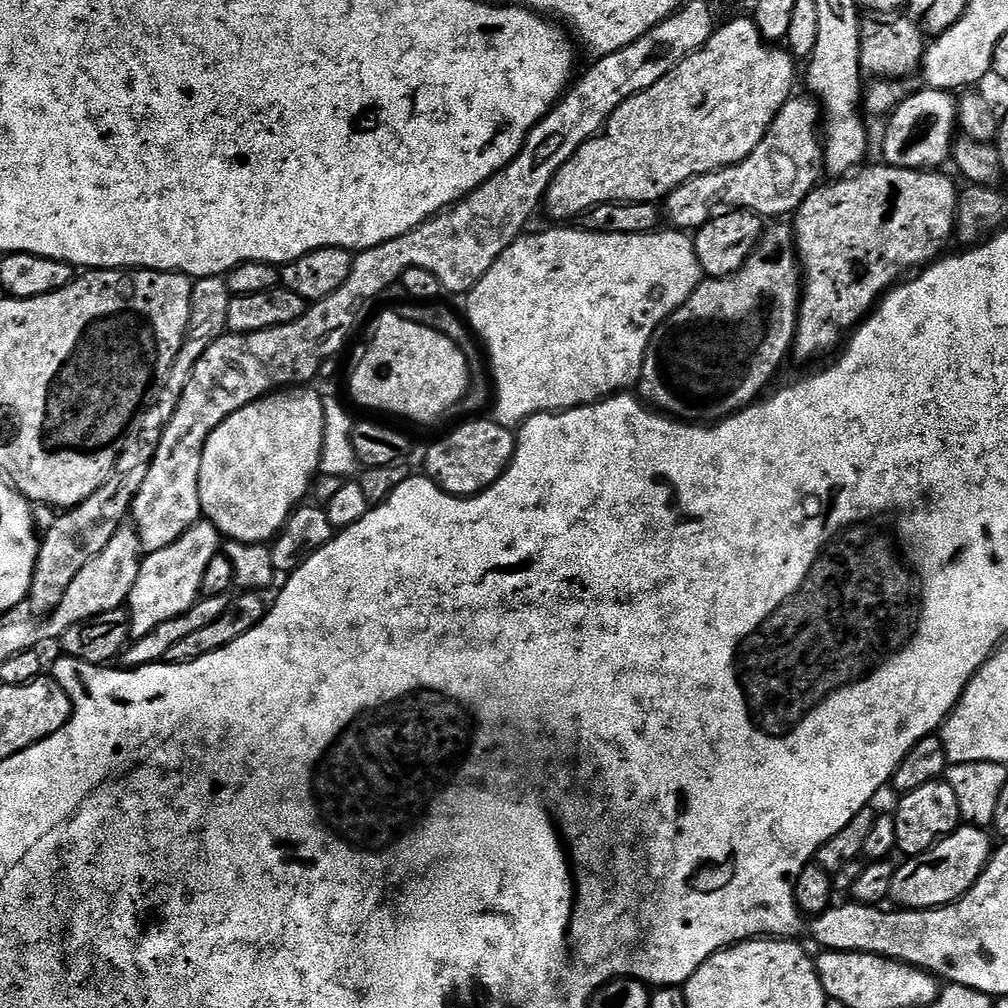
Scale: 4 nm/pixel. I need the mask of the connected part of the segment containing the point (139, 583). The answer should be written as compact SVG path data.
M198 522L170 546L149 552L140 561L138 576L126 601L128 630L133 637L145 636L170 618L178 618L200 599L200 582L210 558L221 551L222 537L211 524Z

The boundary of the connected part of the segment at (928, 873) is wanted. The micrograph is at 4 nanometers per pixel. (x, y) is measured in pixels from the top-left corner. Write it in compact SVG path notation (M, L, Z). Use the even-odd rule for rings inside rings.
M961 826L920 856L905 859L905 864L901 863L894 874L891 899L897 900L900 903L897 905L904 910L942 908L945 904L955 904L984 873L984 867L994 851L988 834L982 828Z

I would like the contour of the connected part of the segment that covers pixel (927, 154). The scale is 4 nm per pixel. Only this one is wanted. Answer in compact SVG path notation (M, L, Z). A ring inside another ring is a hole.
M925 87L924 92L916 92L912 97L901 99L887 117L888 125L884 128L884 141L880 148L884 151L883 163L890 168L919 168L921 170L936 170L940 164L948 164L952 155L954 137L958 132L958 100L951 92L939 92L937 88Z

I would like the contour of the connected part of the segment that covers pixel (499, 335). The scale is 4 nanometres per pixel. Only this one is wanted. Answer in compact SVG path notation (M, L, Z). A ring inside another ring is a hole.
M552 226L549 232L540 232L537 236L528 236L529 234L521 235L519 240L514 241L504 253L497 258L494 266L490 266L490 270L483 278L472 287L472 291L467 293L468 300L468 316L466 312L466 323L473 333L478 337L479 343L486 349L487 359L490 361L490 372L494 377L494 408L496 404L496 413L494 419L497 424L503 428L515 429L517 426L529 420L531 416L536 416L540 412L563 412L566 408L583 408L586 404L595 404L596 401L605 399L609 396L614 396L623 393L625 390L632 390L639 385L640 375L642 374L642 362L644 355L648 349L648 343L652 341L654 330L663 320L670 314L674 314L674 310L678 310L678 306L682 306L686 302L686 298L690 298L690 294L694 291L702 279L700 263L698 262L698 254L696 253L696 245L693 237L688 236L684 232L660 232L661 230L653 230L650 232L605 232L603 230L591 230L592 232L571 232L571 227L568 226Z

